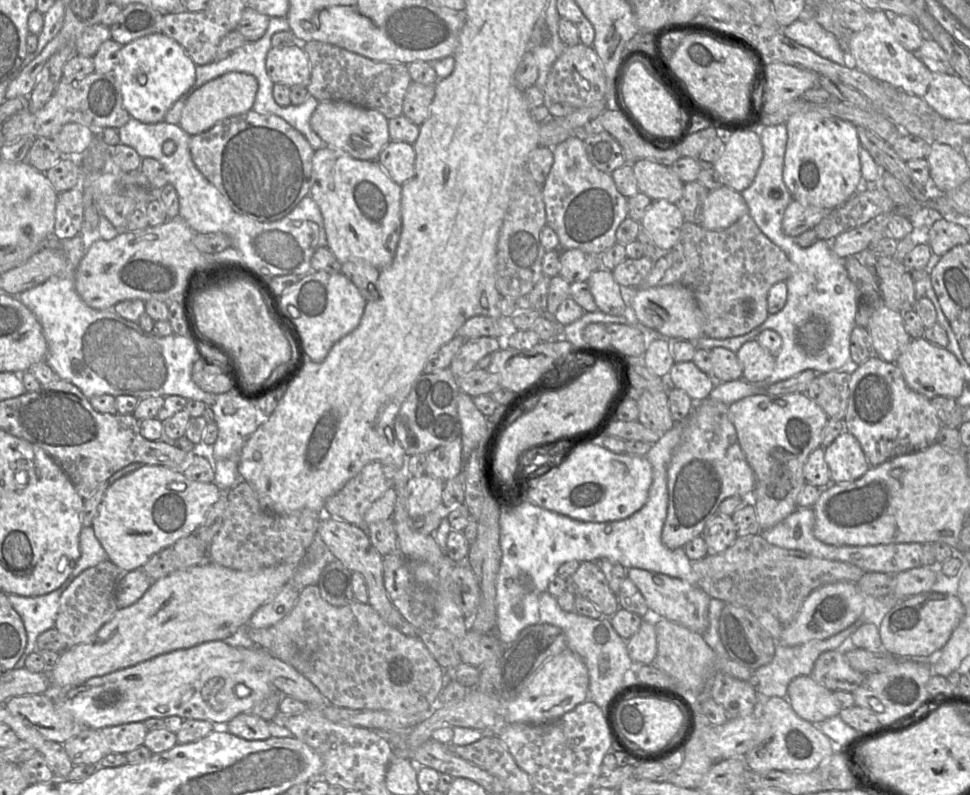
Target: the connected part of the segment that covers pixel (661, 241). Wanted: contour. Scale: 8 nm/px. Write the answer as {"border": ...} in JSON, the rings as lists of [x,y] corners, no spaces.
{"border":[[[652,200],[641,219],[640,228],[654,241],[660,252],[667,252],[676,244],[684,223],[675,203]]]}

